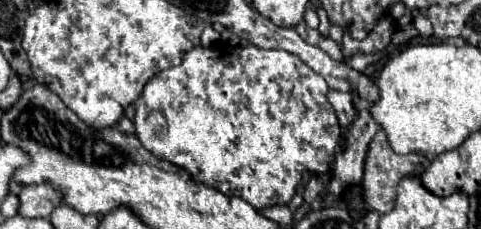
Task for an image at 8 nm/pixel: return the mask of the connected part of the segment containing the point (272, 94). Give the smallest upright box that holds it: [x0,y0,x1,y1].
[135,46,341,210]

